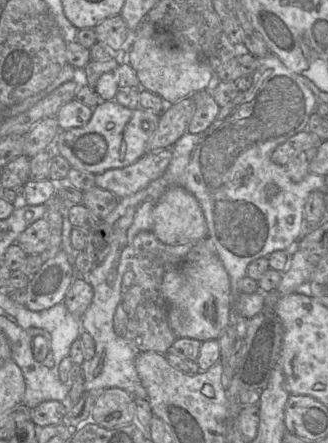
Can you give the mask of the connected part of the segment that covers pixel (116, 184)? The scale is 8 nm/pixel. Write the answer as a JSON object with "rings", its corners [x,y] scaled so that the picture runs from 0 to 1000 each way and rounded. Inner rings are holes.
{"rings":[[[521,334],[491,336],[473,343],[451,343],[412,368],[378,377],[332,381],[290,395],[290,420],[341,433],[363,449],[405,440],[445,424],[463,409],[491,400],[524,359]]]}

